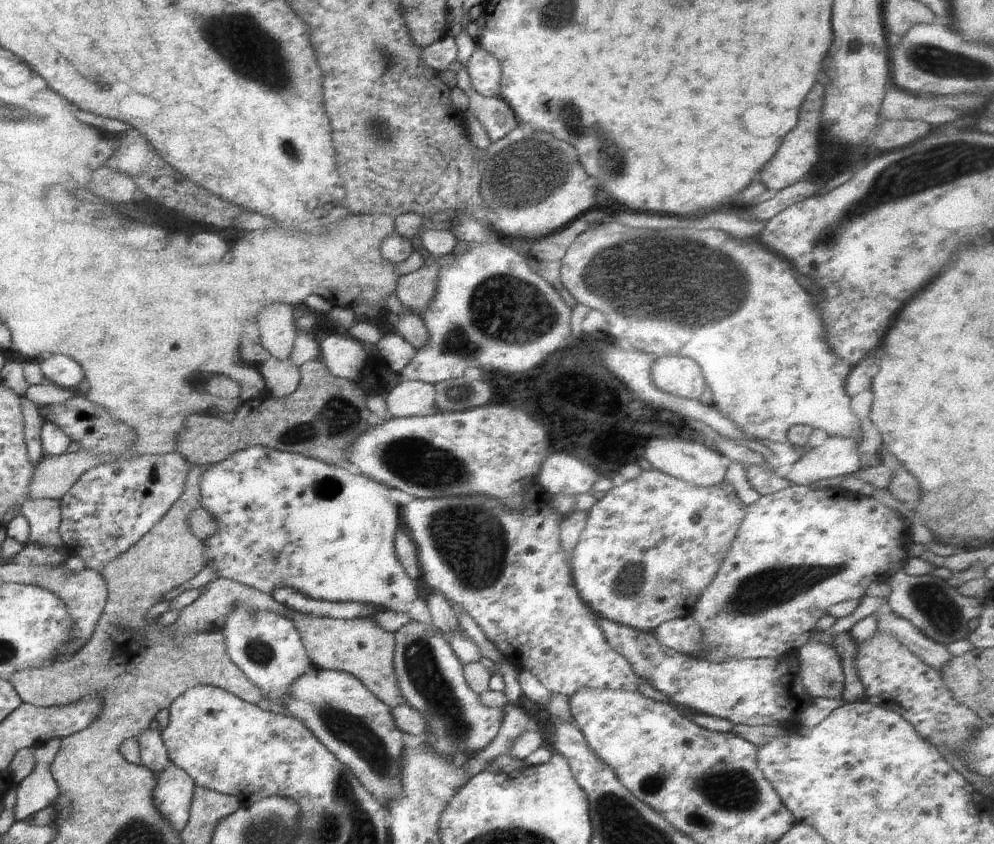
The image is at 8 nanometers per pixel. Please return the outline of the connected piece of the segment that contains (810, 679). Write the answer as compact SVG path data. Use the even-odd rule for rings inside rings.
M806 643L799 650L801 685L810 698L841 697L845 676L834 646Z

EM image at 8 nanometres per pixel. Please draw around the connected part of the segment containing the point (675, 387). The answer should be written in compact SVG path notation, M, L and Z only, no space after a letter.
M655 358L655 363L651 366L651 377L660 390L680 398L698 401L707 387L698 366L691 358Z

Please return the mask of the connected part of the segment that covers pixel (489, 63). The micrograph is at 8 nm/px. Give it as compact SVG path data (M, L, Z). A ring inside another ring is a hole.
M478 46L466 64L472 86L485 97L500 96L501 66L499 60Z

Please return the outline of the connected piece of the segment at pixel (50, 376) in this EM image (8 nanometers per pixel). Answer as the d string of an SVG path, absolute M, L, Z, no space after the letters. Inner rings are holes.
M50 355L39 362L45 382L80 391L84 386L85 372L76 359L68 355Z

